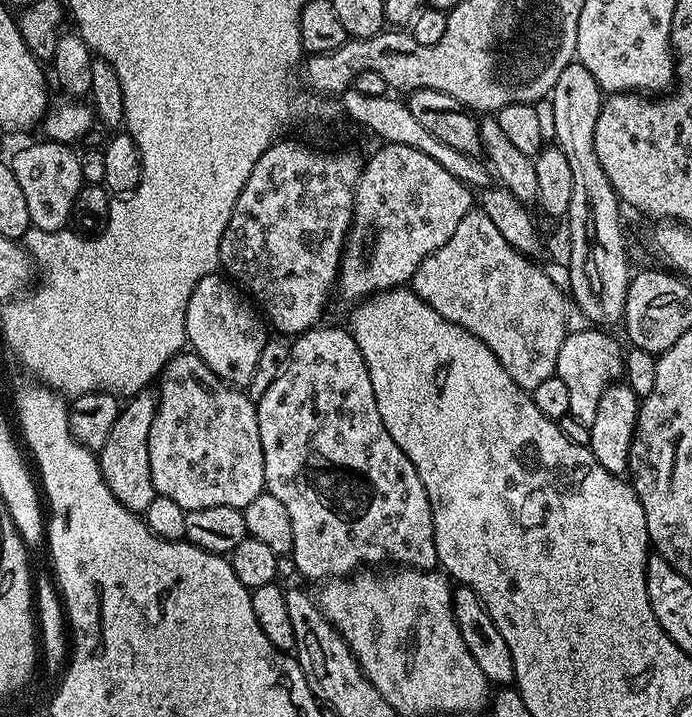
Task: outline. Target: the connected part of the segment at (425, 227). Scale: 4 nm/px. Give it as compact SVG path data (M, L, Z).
M384 144L369 160L363 161L360 181L356 184L356 205L352 207L352 225L348 239L344 242L344 256L340 260L338 296L351 302L359 302L378 292L407 285L418 270L418 266L438 246L450 242L450 234L458 227L458 222L473 211L473 189L464 184L450 170L438 166L434 158L401 144Z

